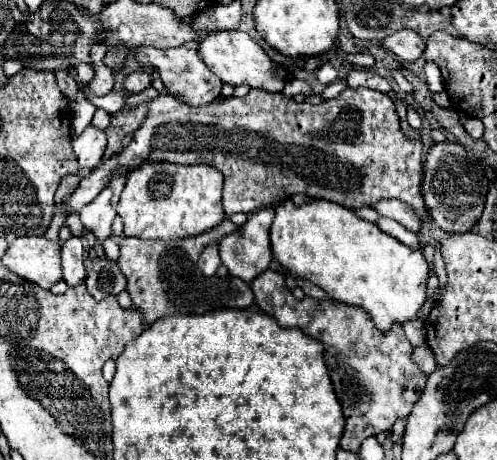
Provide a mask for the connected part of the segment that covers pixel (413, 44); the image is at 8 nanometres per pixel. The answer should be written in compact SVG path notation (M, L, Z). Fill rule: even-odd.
M397 31L381 43L387 51L393 51L401 61L413 63L425 51L425 41L417 31Z

